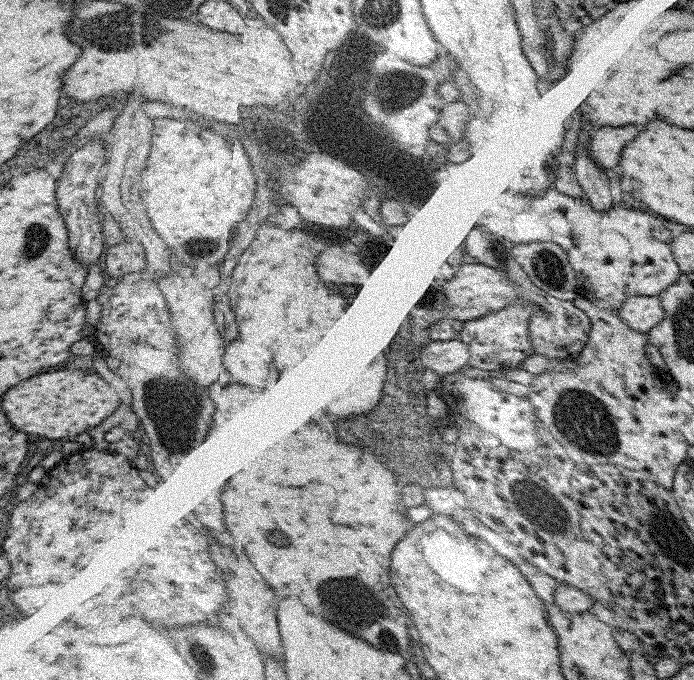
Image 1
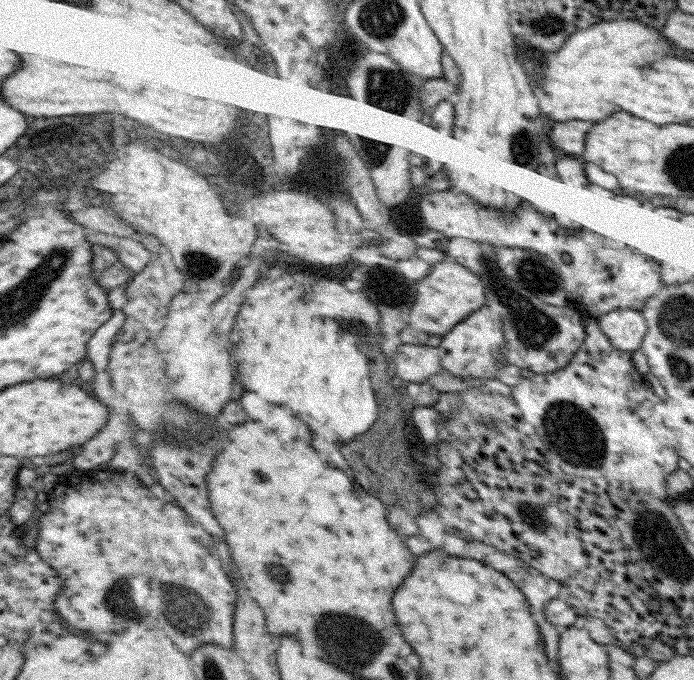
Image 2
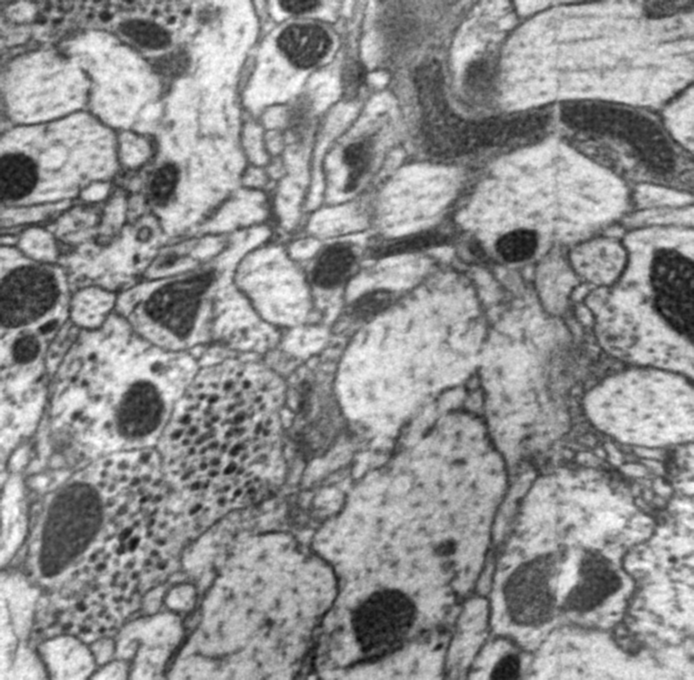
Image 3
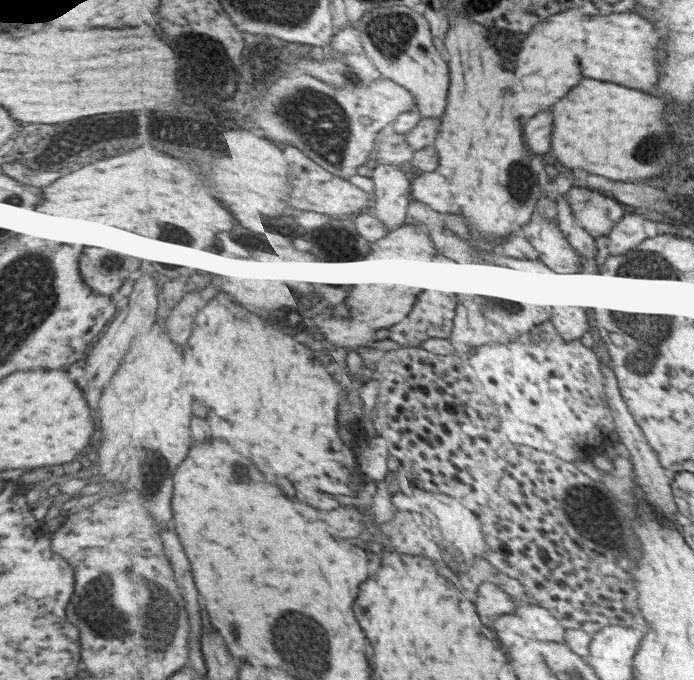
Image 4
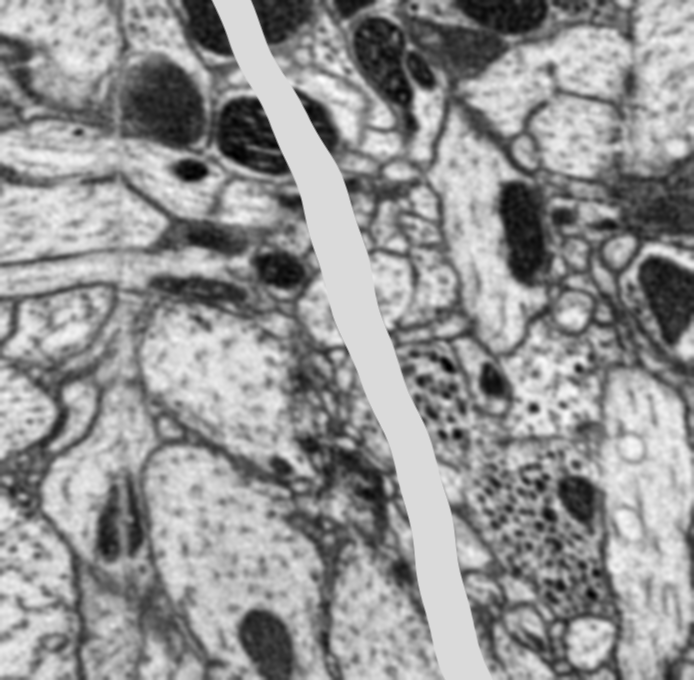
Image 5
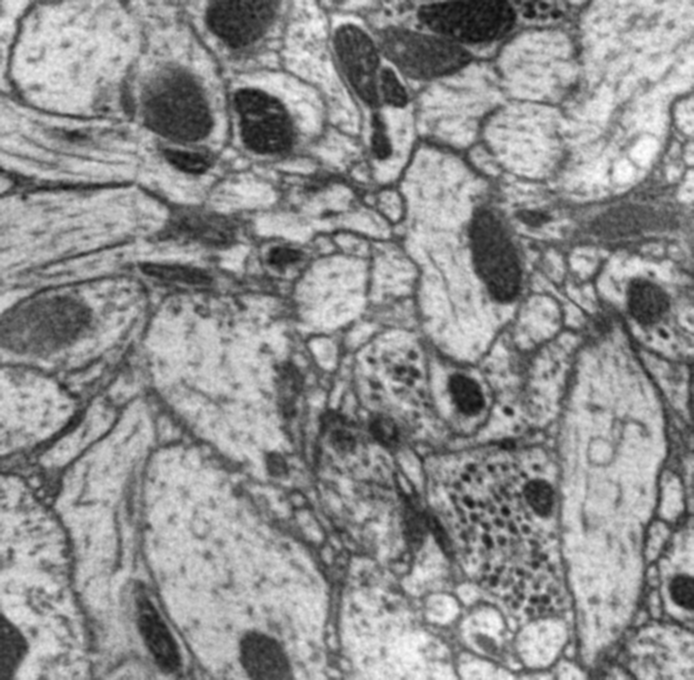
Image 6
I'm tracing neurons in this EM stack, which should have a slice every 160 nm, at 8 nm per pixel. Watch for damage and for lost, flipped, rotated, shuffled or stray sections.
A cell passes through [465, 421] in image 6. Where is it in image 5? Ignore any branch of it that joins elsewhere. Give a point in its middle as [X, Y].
[492, 394]

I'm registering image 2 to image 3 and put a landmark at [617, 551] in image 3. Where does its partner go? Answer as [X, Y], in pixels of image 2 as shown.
[92, 567]

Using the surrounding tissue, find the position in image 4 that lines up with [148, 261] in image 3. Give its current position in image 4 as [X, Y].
[537, 245]

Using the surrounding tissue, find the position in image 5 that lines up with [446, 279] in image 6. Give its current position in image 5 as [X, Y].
[468, 284]

